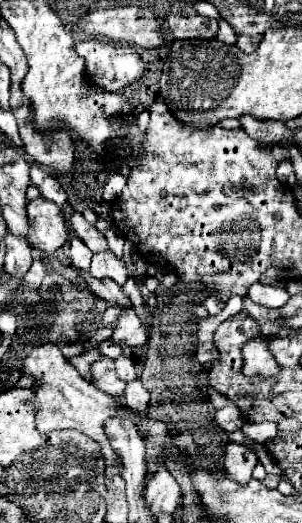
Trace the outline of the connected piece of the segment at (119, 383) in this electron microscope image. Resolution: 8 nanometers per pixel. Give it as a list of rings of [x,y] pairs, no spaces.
[[[106,356],[100,358],[98,362],[94,362],[90,366],[90,370],[92,370],[92,384],[94,386],[98,386],[102,392],[106,392],[110,396],[124,396],[126,382],[116,376],[112,358],[106,358]]]

